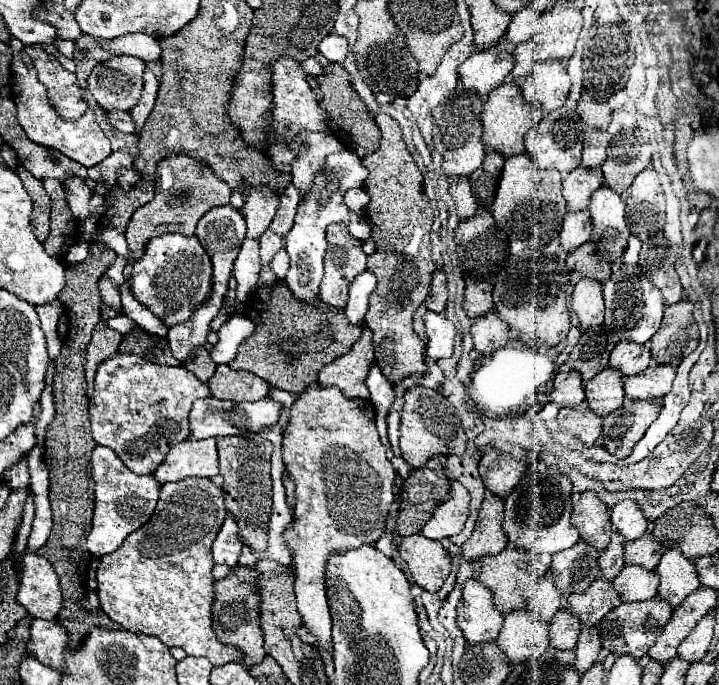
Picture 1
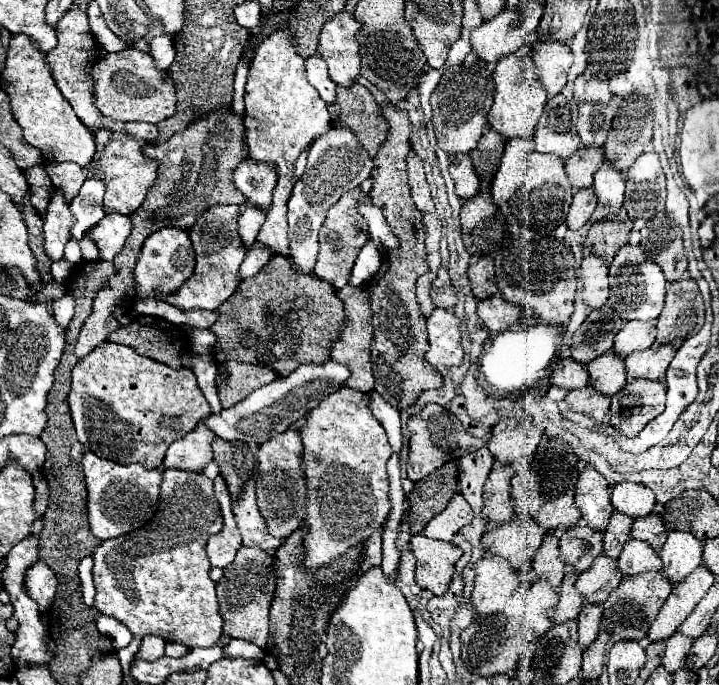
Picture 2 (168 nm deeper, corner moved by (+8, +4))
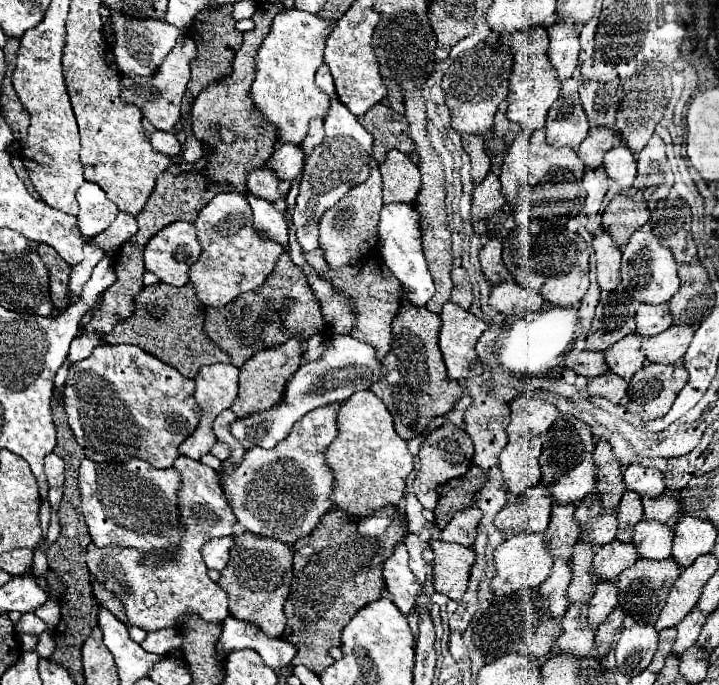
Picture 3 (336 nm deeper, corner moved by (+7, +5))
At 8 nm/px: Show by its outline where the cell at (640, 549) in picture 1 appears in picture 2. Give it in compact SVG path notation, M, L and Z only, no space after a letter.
M649 514L645 518L633 520L629 538L637 538L637 540L643 540L643 542L649 542L649 546L653 550L659 550L663 546L663 542L667 540L667 530L665 530L659 514Z

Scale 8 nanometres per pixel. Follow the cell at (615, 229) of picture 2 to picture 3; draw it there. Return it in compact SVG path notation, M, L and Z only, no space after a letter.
M614 197L602 215L604 231L608 231L618 247L624 247L634 231L638 231L650 219L646 201L634 201L630 197Z

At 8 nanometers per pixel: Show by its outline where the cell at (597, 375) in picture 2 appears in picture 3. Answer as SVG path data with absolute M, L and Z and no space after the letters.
M628 335L604 351L608 369L620 377L630 379L638 369L644 367L646 357L642 357L642 337Z

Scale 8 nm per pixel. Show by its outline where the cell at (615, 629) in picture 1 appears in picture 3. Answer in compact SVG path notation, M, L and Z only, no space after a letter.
M668 557L666 561L638 559L630 569L624 569L618 575L618 607L622 607L626 615L630 615L634 621L656 623L670 593L670 587L680 573L682 571L678 569L678 563L672 557Z

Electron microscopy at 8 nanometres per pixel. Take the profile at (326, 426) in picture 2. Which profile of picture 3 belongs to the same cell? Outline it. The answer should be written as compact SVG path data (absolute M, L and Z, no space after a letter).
M358 391L342 403L338 437L326 449L326 461L334 473L334 503L354 517L366 517L390 503L398 505L406 477L414 471L414 459L406 441L398 437L386 405L372 391Z

